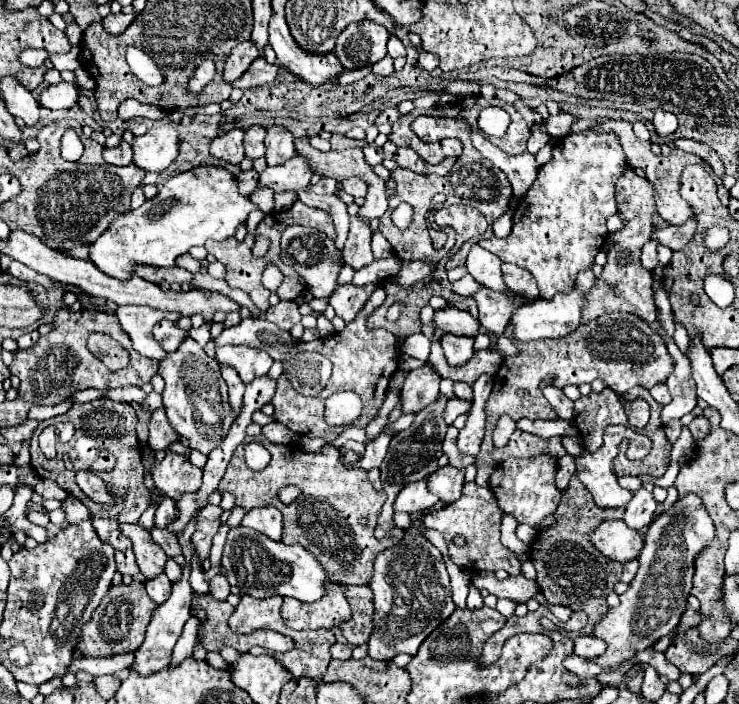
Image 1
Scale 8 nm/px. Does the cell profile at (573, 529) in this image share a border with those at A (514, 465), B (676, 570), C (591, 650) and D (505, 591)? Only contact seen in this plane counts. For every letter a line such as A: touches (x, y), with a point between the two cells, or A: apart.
A: touches (558, 503)
B: touches (598, 621)
C: touches (581, 636)
D: touches (538, 585)

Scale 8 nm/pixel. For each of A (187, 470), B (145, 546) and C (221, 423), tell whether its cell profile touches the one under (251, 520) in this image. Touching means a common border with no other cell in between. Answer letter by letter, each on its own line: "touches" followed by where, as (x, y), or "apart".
A: apart
B: apart
C: apart

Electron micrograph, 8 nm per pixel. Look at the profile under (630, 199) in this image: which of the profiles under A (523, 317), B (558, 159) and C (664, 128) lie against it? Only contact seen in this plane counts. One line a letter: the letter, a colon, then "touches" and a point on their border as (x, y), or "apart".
A: touches (582, 309)
B: touches (615, 189)
C: apart

